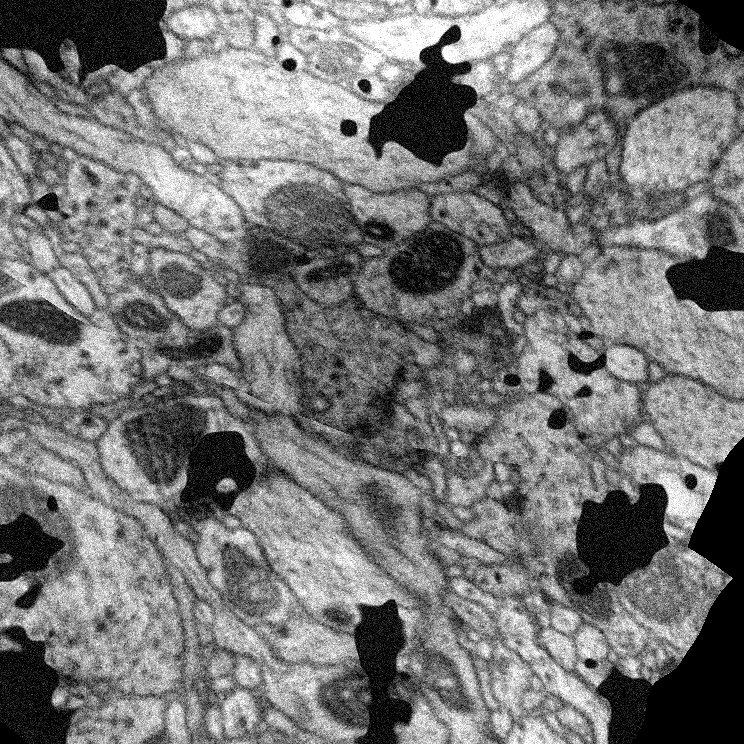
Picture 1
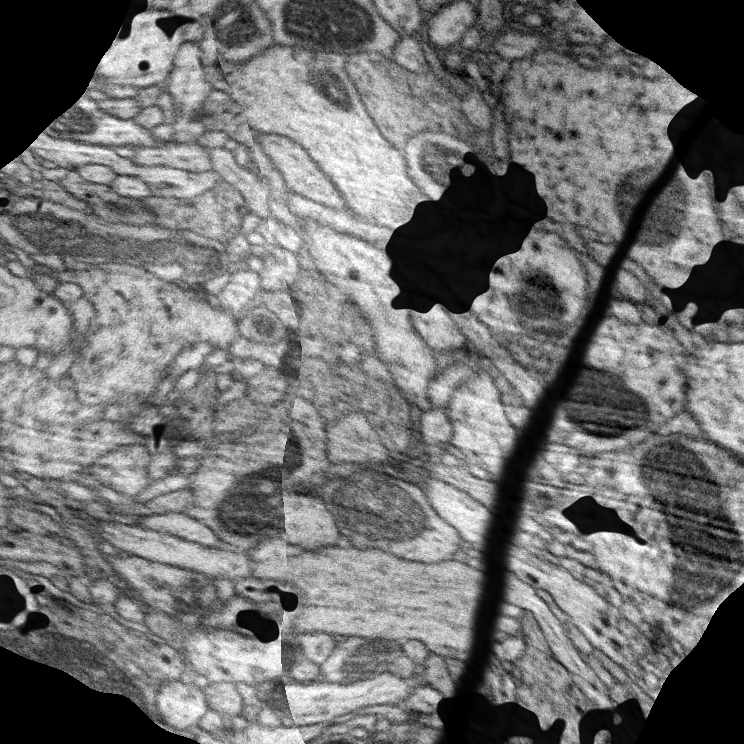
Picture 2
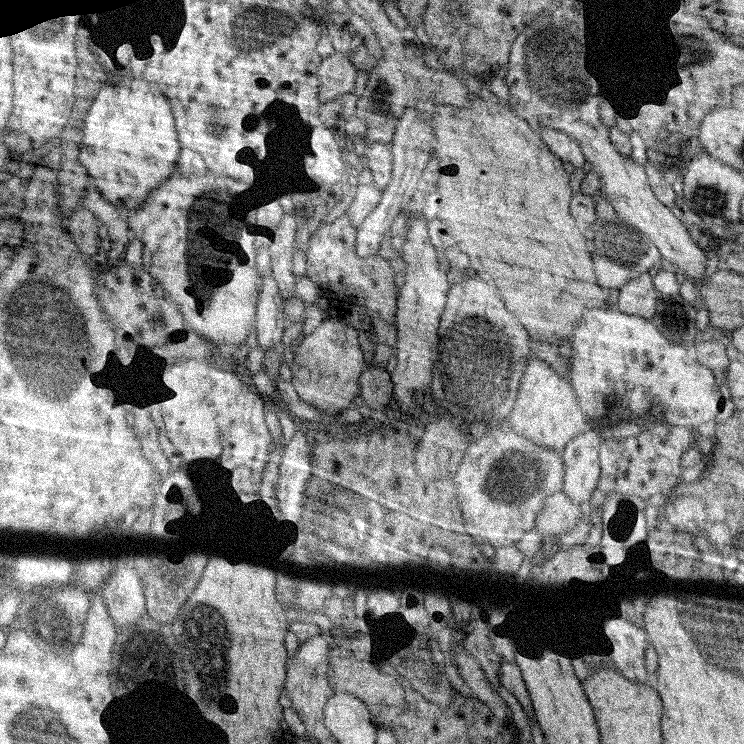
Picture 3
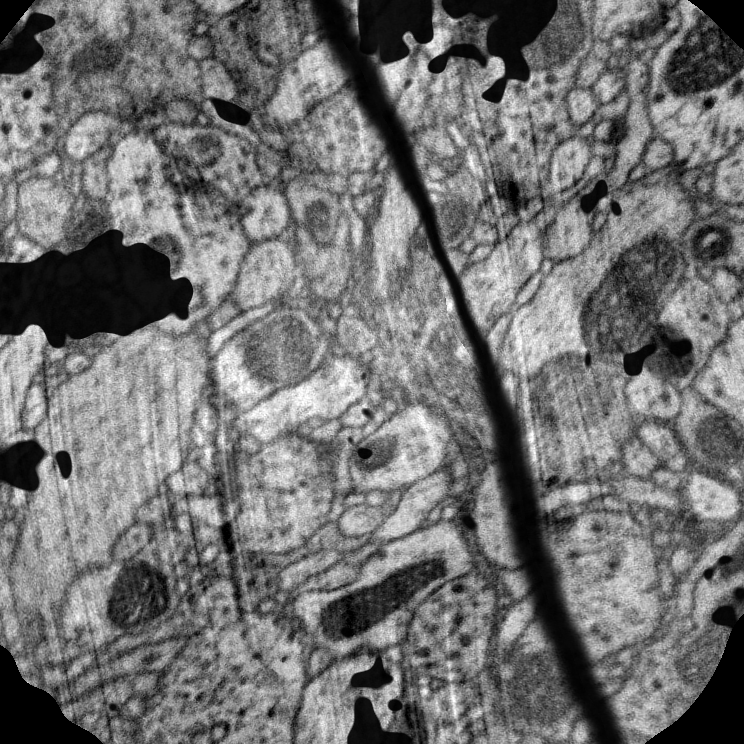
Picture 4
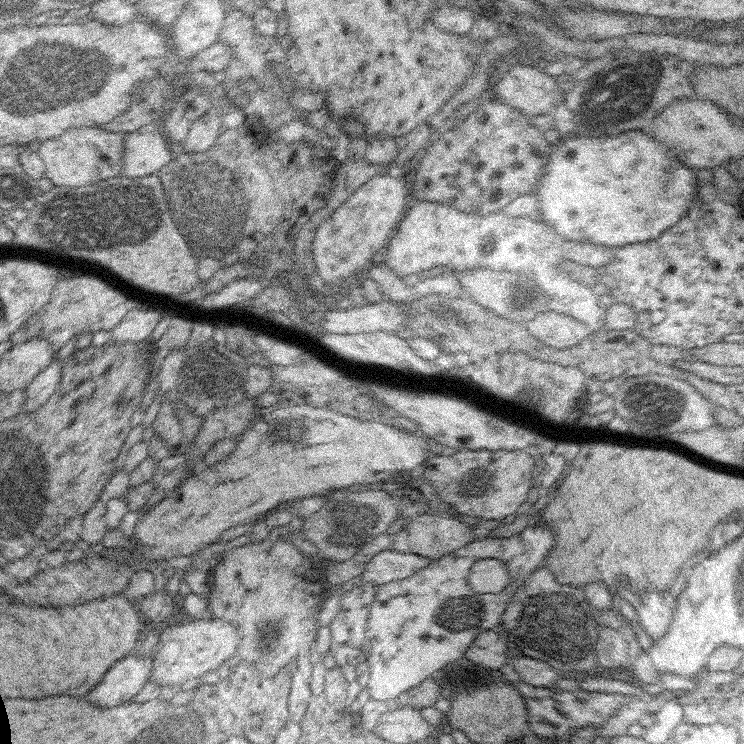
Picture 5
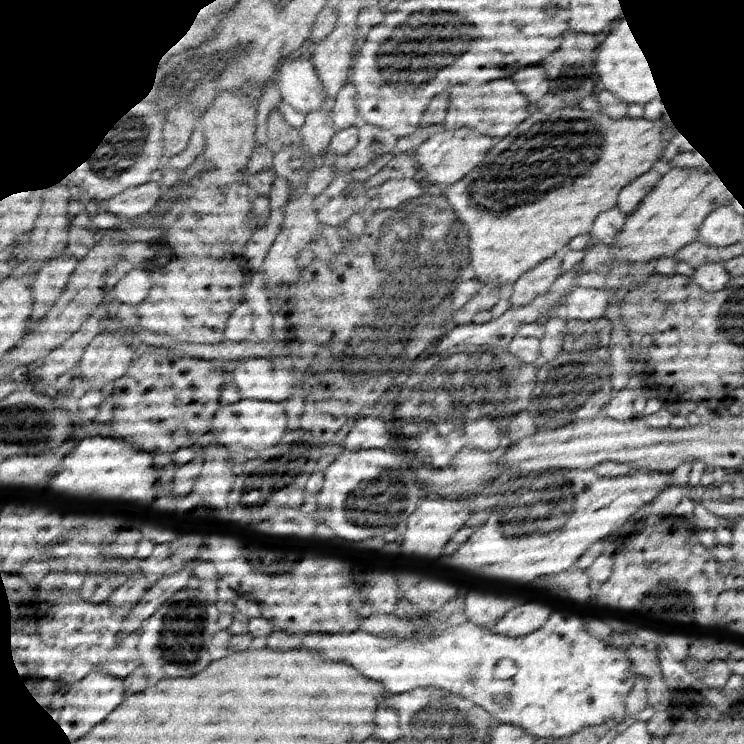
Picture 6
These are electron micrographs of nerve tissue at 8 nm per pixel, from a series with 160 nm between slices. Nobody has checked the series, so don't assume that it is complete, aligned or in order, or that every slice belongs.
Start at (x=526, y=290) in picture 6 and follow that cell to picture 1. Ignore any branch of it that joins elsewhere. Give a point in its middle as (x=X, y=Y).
(x=561, y=648)

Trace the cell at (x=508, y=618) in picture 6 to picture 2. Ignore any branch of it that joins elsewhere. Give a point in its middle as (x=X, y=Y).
(x=176, y=523)

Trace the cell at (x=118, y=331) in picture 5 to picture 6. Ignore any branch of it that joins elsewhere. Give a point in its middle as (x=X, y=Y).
(x=588, y=304)

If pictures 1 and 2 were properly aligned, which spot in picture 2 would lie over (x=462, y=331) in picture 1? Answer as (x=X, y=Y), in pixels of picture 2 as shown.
(x=197, y=446)

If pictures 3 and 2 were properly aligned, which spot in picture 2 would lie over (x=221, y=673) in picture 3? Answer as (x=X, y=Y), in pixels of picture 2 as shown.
(x=279, y=64)

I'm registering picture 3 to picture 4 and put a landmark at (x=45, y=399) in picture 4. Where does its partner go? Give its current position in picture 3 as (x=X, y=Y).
(x=561, y=168)

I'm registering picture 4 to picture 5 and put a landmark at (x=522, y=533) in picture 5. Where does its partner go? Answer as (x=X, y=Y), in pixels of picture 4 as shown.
(x=199, y=346)

